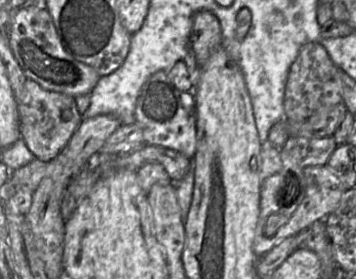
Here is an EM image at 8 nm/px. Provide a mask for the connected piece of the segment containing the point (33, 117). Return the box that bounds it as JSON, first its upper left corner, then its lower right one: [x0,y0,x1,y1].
[18,79,84,162]

